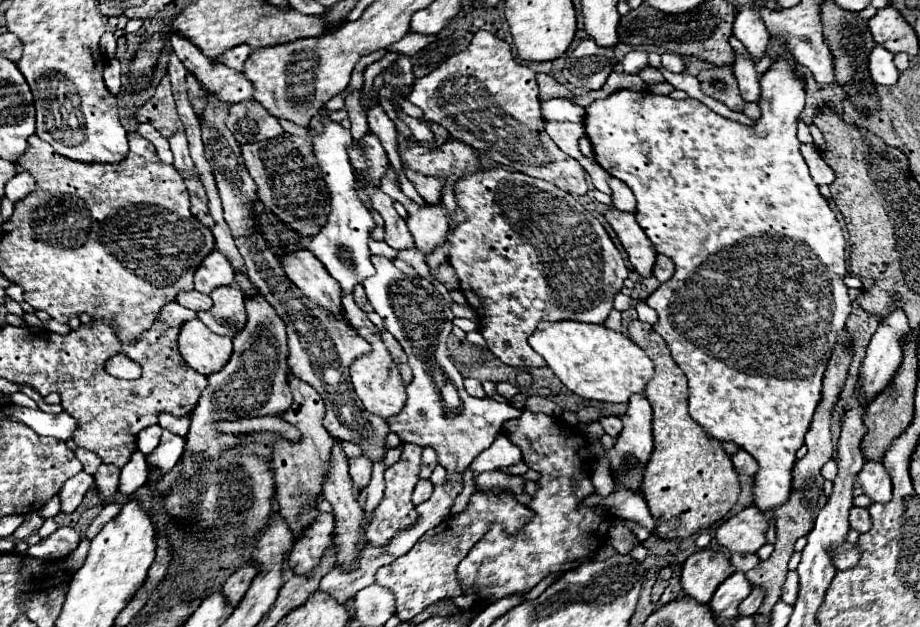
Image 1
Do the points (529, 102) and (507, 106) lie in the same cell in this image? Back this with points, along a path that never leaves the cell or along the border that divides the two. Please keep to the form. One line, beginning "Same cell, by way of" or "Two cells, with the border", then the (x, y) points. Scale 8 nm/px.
Same cell, by way of (518, 108)

